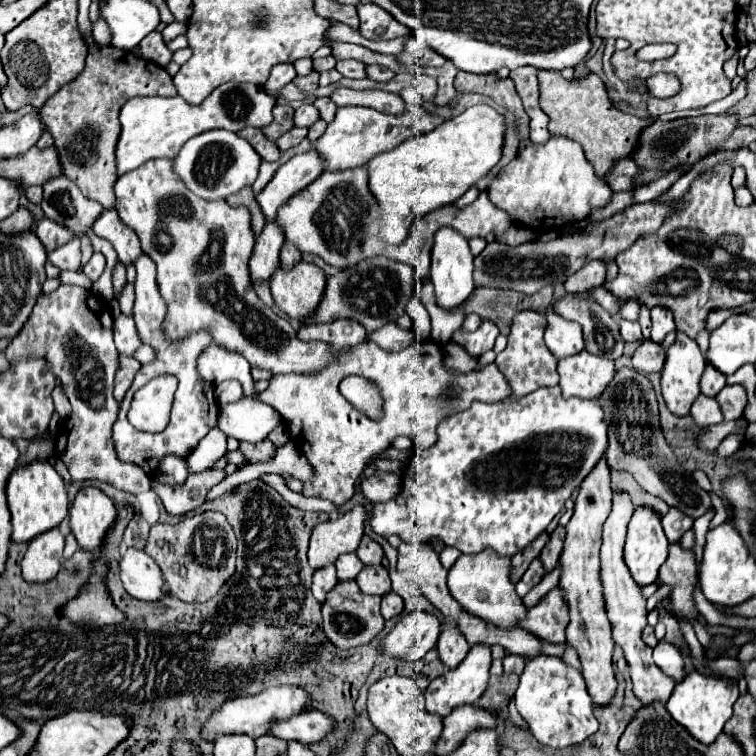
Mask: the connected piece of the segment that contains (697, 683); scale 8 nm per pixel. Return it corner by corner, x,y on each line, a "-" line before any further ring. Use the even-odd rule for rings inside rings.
691,670
685,676
685,680
675,686
665,708
671,714
671,718
675,718
675,722
679,722
679,726
683,726
695,740
711,744
721,734
725,722
731,718
733,704
737,698
739,698
737,682
721,680
721,678
707,678

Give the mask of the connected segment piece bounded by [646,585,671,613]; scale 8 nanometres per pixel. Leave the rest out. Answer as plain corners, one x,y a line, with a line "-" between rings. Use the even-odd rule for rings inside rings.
661,585
656,592
647,599
647,604
646,604
646,608
647,608
647,612
649,613
650,611
652,611
655,606
656,603
659,603
664,597
669,596
671,593
671,587
669,585

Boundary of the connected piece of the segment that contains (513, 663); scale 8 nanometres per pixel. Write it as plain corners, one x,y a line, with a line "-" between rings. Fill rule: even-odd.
509,654
509,656
505,656
503,658
503,668
505,668
505,674
511,674
511,672
517,672
517,674
521,674
523,672
523,666
525,666
525,658
521,658
521,656
513,656
513,654

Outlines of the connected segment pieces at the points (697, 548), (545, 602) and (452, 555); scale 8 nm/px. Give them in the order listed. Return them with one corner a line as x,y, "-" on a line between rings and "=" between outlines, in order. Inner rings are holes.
703,514
701,518
697,518
697,520
693,522
693,532
695,532
695,546
693,546
693,552
695,552
698,579
701,554
703,554
703,542
705,542
705,534
707,534
707,530
709,530
709,522
711,522
711,518
713,518
713,514
=
559,588
551,590
537,606
529,608
527,618
519,622
519,628
535,634
543,642
565,644
565,628
569,622
569,608
=
443,548
441,552
439,552
439,562
443,564
443,568
445,570
449,570
453,564
455,564
455,560
461,556
461,552
459,550
455,550
455,548

